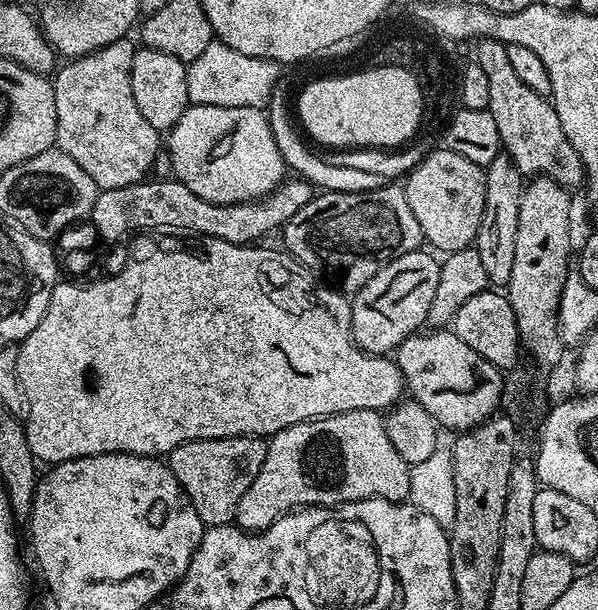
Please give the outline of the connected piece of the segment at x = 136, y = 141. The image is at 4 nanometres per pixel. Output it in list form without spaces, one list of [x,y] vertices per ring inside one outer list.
[[[128,39],[115,41],[98,51],[87,53],[85,57],[65,60],[55,70],[54,80],[52,81],[54,111],[56,112],[55,148],[62,150],[66,155],[70,155],[70,159],[74,159],[74,163],[78,163],[78,167],[82,167],[82,171],[86,171],[86,175],[90,175],[90,179],[94,179],[97,190],[130,187],[145,180],[152,173],[152,164],[155,161],[155,155],[162,148],[161,134],[154,127],[150,127],[150,123],[146,123],[146,119],[142,119],[142,111],[138,111],[138,103],[134,103],[134,87],[130,87],[130,71],[134,67],[134,55],[136,54],[137,46],[135,44],[131,45],[130,42],[131,40]]]

